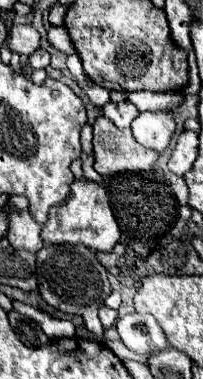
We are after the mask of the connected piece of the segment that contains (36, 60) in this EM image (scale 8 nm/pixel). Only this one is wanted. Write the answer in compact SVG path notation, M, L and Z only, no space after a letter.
M38 48L38 50L28 58L28 64L30 64L34 70L38 70L38 68L46 68L46 66L50 64L50 54L46 54L46 50Z

